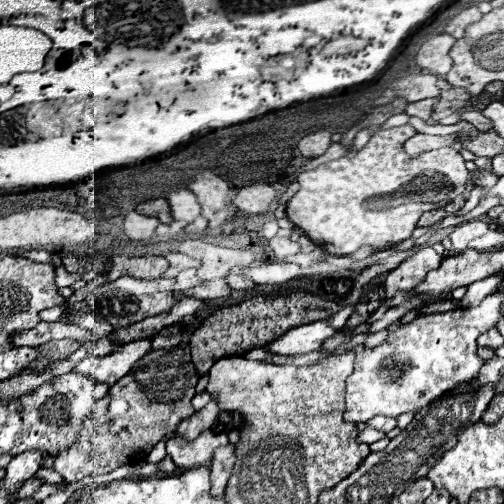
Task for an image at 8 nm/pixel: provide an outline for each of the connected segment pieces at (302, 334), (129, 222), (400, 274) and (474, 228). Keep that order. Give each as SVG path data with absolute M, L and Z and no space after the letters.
M328 320L296 326L282 334L280 338L272 340L272 344L266 344L264 348L272 354L308 354L314 350L320 350L322 342L330 338L336 330L330 326Z
M134 210L124 214L124 232L134 242L148 242L154 236L156 226L158 226L156 216L142 216Z
M424 246L416 254L412 254L408 260L404 260L398 268L390 270L386 276L386 298L390 300L400 290L412 290L416 284L424 280L424 276L440 266L442 256L430 248Z
M472 220L472 222L464 222L460 226L456 226L452 232L450 232L450 240L452 240L452 246L458 248L458 250L464 250L468 246L470 240L474 240L476 236L482 236L486 234L488 230L488 224L482 222L482 220Z

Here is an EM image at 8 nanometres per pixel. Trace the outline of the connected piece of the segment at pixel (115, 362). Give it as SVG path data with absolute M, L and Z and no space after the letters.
M136 340L130 344L122 344L108 356L86 356L74 372L82 372L84 376L92 376L98 382L106 382L108 386L116 384L122 376L126 376L132 366L152 350L152 340Z

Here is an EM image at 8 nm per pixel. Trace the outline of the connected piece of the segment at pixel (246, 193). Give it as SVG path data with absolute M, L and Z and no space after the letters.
M256 182L256 184L250 184L250 186L244 186L240 188L240 192L234 196L234 206L244 210L244 212L250 212L250 214L260 214L264 212L272 202L276 200L276 190L270 186L270 184L262 184L262 182Z

